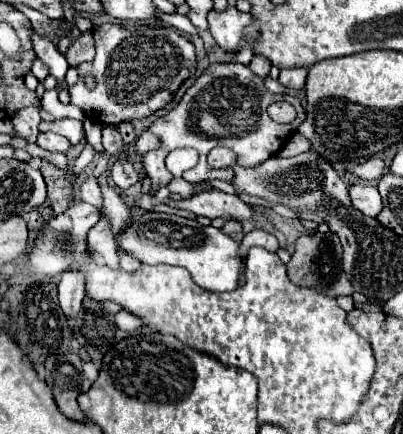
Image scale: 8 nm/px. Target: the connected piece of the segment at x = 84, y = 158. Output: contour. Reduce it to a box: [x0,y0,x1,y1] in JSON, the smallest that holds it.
[72,142,94,184]

